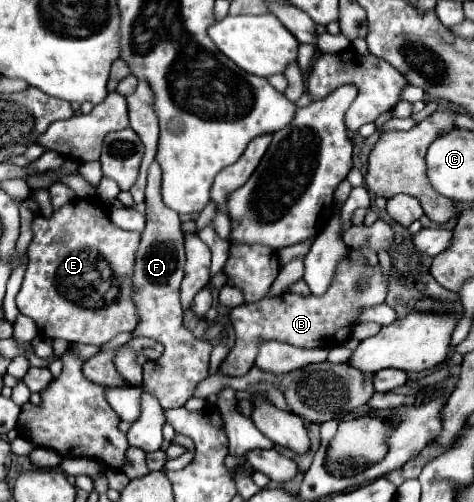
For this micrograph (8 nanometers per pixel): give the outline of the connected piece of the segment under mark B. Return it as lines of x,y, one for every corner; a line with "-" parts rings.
344,259
334,275
330,289
322,297
302,297
296,293
282,293
276,297
264,297
252,305
238,305
230,311
230,323
236,331
236,343
220,365
222,375
244,375
258,355
258,347
264,341
282,341
294,347
338,347
350,335
356,313
362,305
378,305
386,297
386,281
380,267
352,265

